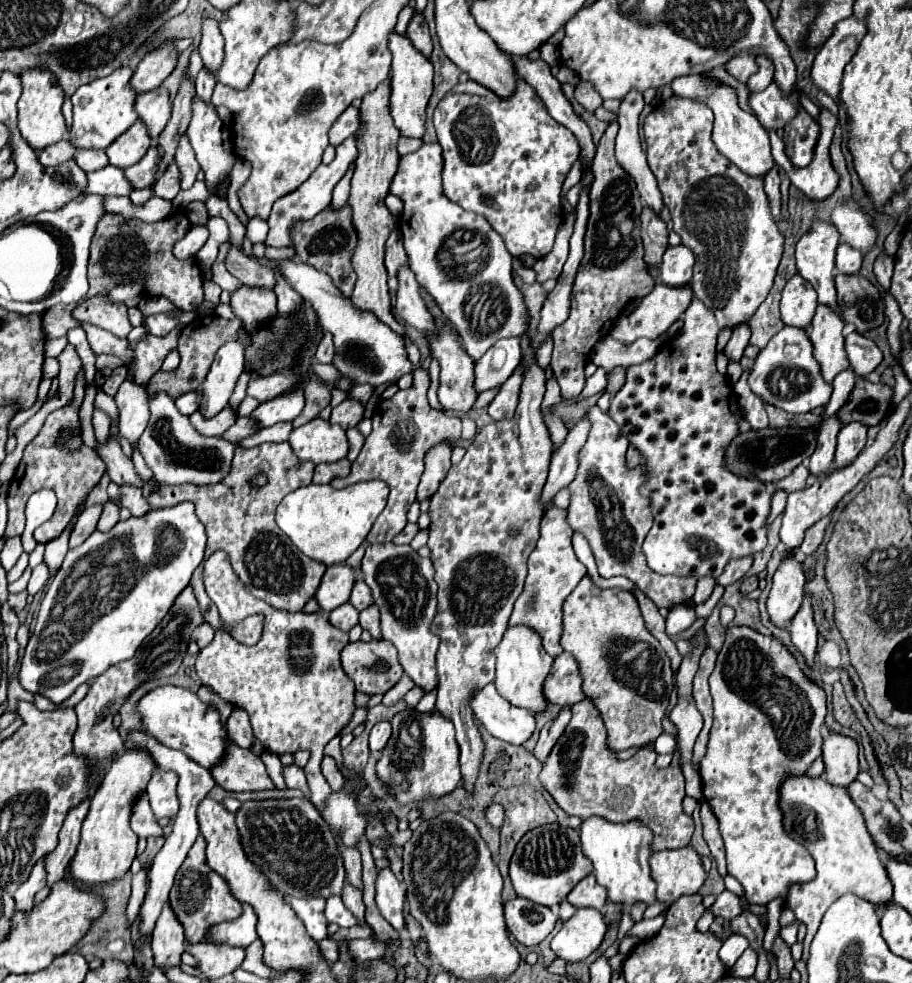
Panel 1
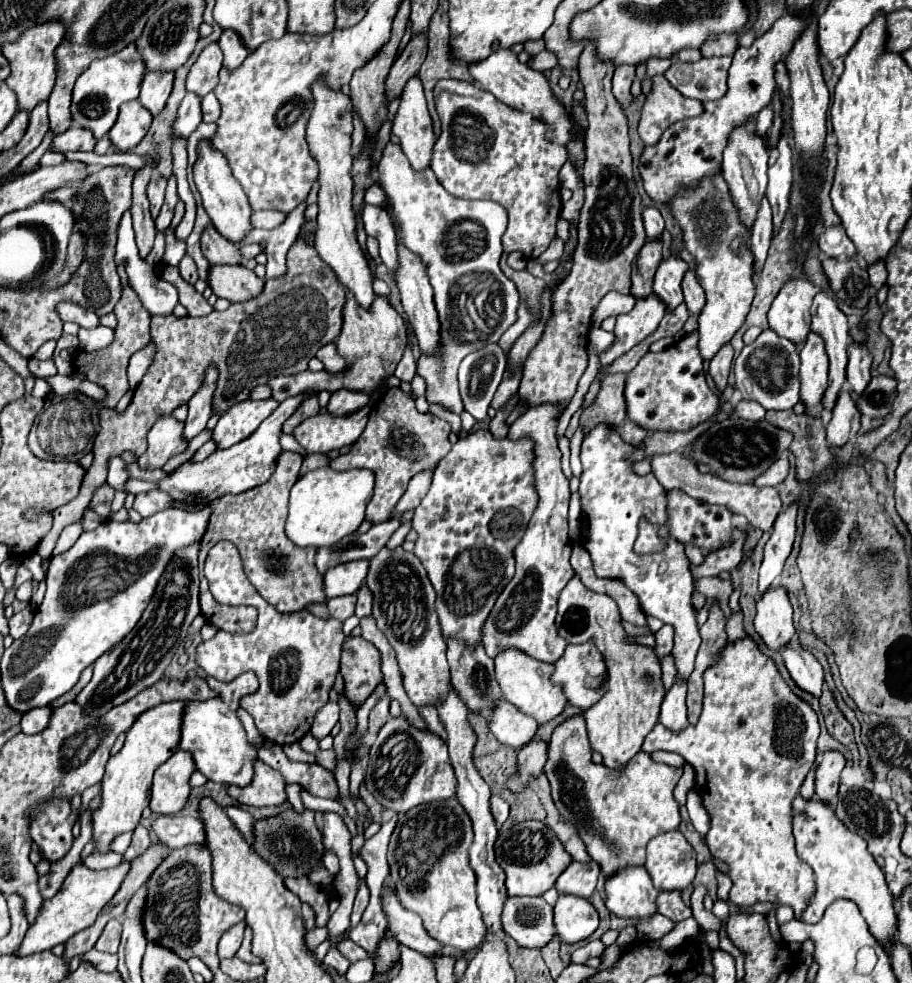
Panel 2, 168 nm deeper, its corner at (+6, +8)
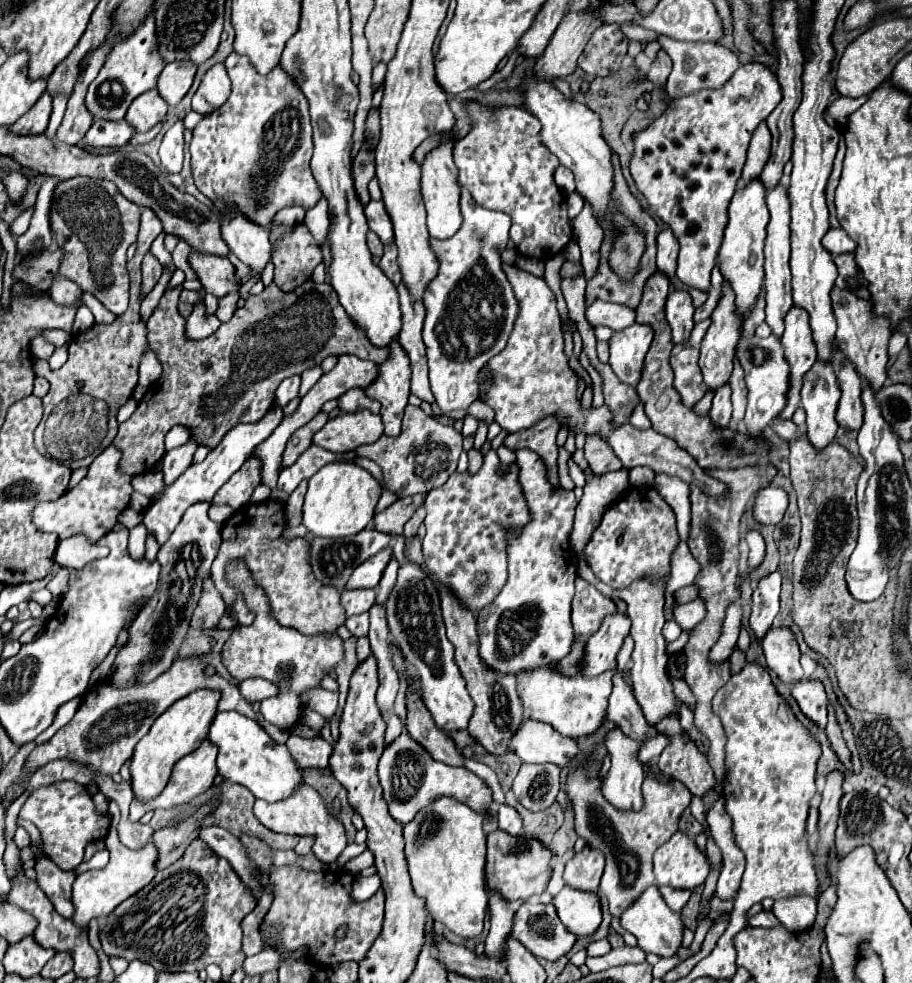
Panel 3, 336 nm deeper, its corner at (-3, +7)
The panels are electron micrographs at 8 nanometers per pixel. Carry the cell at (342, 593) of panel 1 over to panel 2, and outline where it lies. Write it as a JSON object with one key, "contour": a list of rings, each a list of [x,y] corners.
{"contour":[[[348,561],[330,567],[324,573],[324,593],[326,599],[356,593],[368,571],[368,561]]]}

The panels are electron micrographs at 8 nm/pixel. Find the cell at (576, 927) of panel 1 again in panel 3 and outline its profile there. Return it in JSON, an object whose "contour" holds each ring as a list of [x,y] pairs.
{"contour":[[[565,886],[553,896],[553,906],[567,930],[577,936],[591,936],[601,924],[601,902],[597,892]]]}

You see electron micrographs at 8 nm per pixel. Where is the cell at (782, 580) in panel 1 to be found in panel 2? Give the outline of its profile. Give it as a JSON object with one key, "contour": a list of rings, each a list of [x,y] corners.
{"contour":[[[782,585],[768,587],[768,591],[764,591],[764,595],[758,597],[756,609],[758,609],[758,615],[754,619],[754,627],[762,635],[762,639],[764,639],[764,643],[768,647],[780,649],[782,645],[786,645],[794,637],[796,629],[792,625],[792,605],[790,605],[790,597],[788,597],[788,589],[786,587],[782,587]]]}

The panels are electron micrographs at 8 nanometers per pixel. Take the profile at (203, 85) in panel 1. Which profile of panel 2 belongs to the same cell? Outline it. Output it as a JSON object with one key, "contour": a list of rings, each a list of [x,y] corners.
{"contour":[[[186,93],[186,97],[180,103],[178,109],[178,119],[174,123],[174,131],[172,135],[182,135],[188,137],[202,121],[202,107],[200,107],[200,97],[196,93]]]}

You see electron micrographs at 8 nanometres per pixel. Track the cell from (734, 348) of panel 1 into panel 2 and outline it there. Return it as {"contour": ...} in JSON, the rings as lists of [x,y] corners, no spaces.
{"contour":[[[726,343],[710,361],[710,375],[714,377],[716,385],[720,391],[724,391],[726,381],[728,381],[728,373],[730,373],[730,365],[732,365],[732,357],[734,357],[734,349],[730,343]]]}

